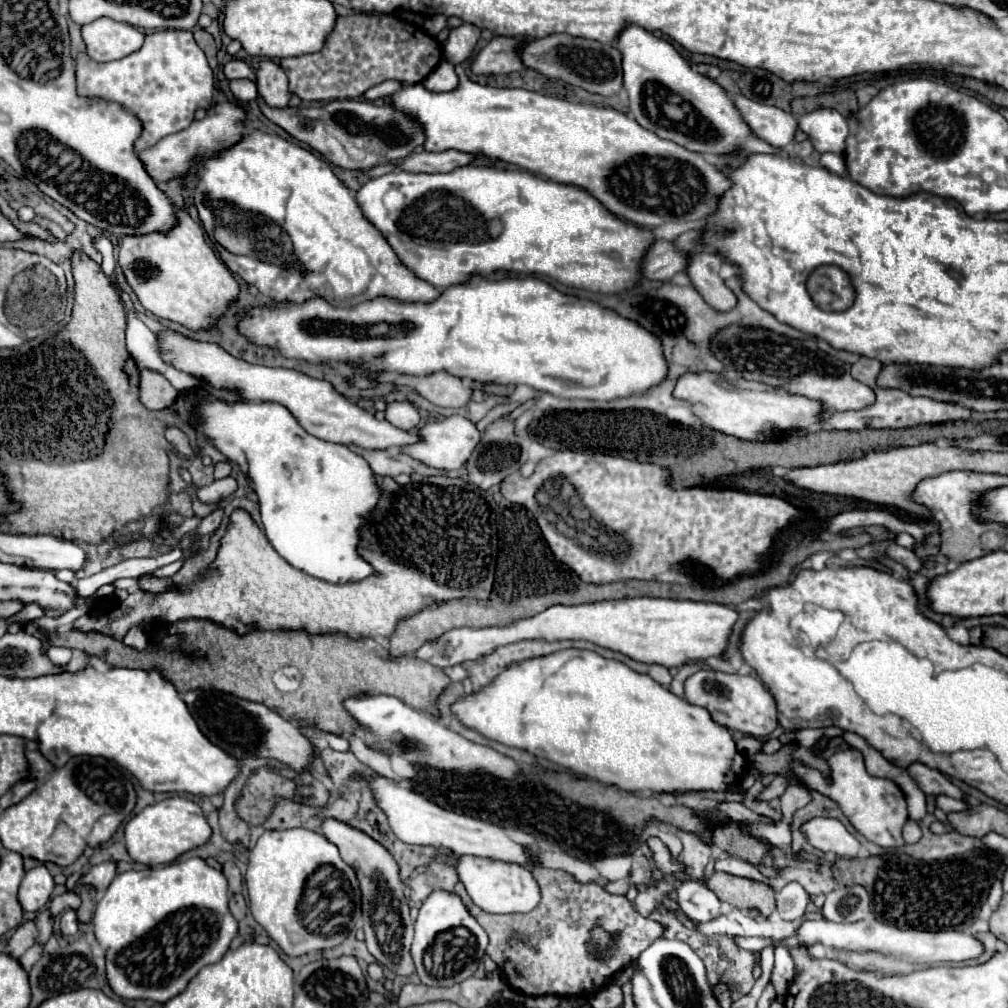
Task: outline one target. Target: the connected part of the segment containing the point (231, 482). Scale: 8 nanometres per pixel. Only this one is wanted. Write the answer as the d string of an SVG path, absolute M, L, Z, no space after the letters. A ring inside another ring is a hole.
M224 477L220 481L214 481L210 485L204 485L204 487L198 487L196 489L196 497L198 501L202 503L210 503L210 505L218 505L222 499L230 497L234 491L236 491L238 483L234 477Z

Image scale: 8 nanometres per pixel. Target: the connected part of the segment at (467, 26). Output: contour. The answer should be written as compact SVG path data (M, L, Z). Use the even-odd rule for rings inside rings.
M462 23L460 27L450 29L450 35L442 45L444 47L444 59L452 65L464 63L472 55L478 39L480 39L480 29L472 23Z

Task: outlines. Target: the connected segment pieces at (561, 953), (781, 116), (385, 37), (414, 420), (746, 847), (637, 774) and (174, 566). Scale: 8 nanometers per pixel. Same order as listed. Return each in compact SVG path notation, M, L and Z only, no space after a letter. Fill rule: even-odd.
M534 867L532 875L540 887L542 899L530 913L496 915L482 911L472 903L462 883L454 885L454 893L462 897L490 937L486 955L504 971L506 981L526 995L592 995L612 983L614 975L630 963L650 939L658 939L666 931L662 923L642 917L626 897L612 895L602 885L580 883L570 873L558 869ZM594 925L620 933L616 951L610 959L598 959L598 955L586 947L590 927Z
M734 95L732 101L750 127L752 135L770 143L772 147L786 147L788 143L792 143L798 129L794 115L778 107L756 103L744 95Z
M356 13L338 17L336 29L322 51L280 61L290 81L290 93L302 101L360 99L364 91L386 79L398 79L404 85L420 83L442 61L440 43L424 29L402 23L392 15Z
M392 401L386 405L386 419L404 431L412 431L420 423L420 413L410 401Z
M734 821L724 827L718 827L714 831L714 845L718 845L722 851L726 851L734 857L742 857L754 865L760 865L760 871L768 877L776 875L774 867L762 865L762 859L764 859L768 847L758 837L752 837L752 835L740 831L738 823L734 823Z
M562 649L510 663L488 685L464 695L450 709L462 725L492 741L524 749L540 759L624 791L726 791L748 771L748 761L738 753L730 731L718 727L708 711L686 703L686 699L676 697L648 675L636 673L628 665L594 651Z
M184 558L180 559L170 565L157 569L154 572L156 577L173 577L184 565Z

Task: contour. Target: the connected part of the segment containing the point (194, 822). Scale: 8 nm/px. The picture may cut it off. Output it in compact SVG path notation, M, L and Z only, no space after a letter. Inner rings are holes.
M168 797L154 805L144 807L138 815L130 817L124 825L124 841L130 857L142 865L164 865L172 863L182 853L206 843L210 839L210 825L202 815L202 809L184 797Z

